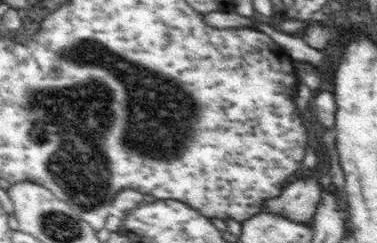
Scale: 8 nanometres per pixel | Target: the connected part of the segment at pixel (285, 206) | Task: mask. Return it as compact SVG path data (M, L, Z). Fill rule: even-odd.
M316 177L298 179L290 185L285 185L278 197L266 199L266 203L262 205L262 212L280 214L298 224L312 226L316 207L323 192L326 191Z

